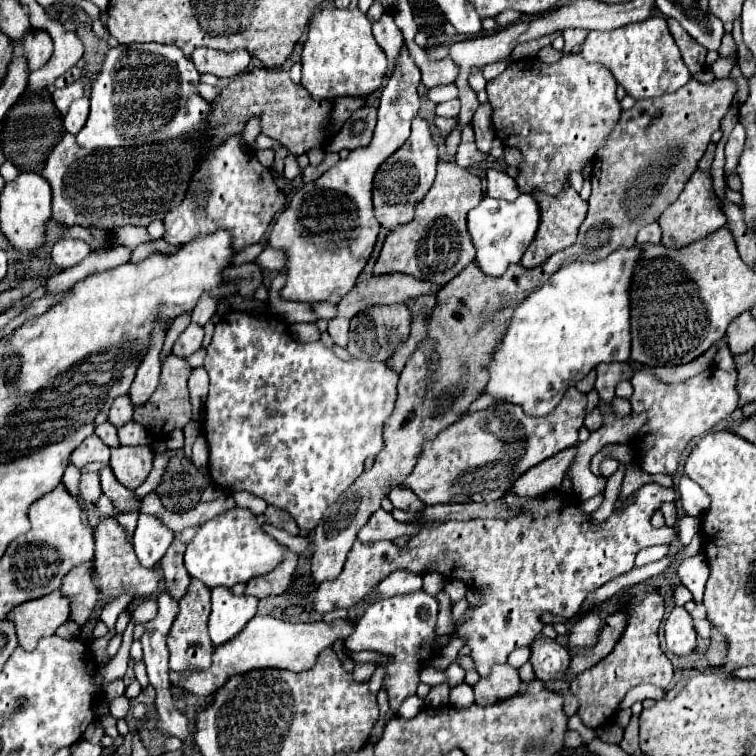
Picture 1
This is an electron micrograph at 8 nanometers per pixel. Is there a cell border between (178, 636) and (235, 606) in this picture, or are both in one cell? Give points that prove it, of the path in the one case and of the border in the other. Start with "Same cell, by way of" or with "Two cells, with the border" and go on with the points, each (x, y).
Two cells, with the border (212, 590), (212, 609), (208, 625), (211, 641), (216, 645), (216, 647)

